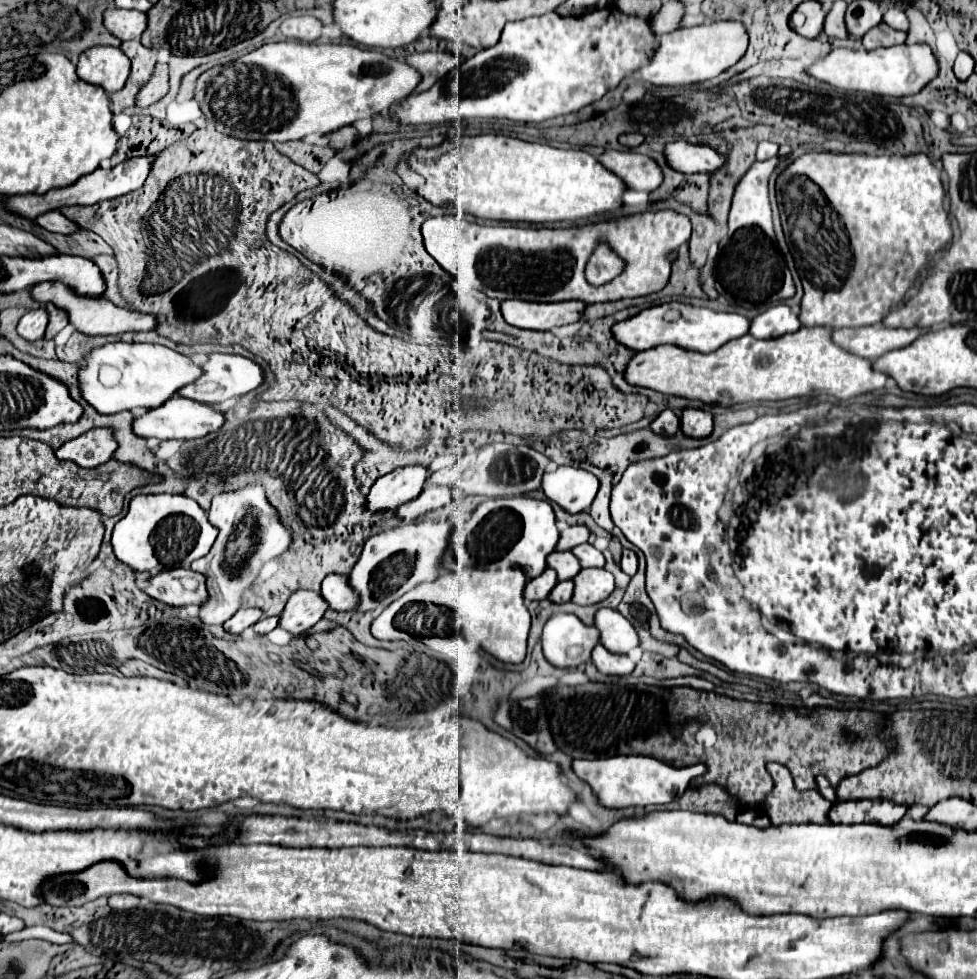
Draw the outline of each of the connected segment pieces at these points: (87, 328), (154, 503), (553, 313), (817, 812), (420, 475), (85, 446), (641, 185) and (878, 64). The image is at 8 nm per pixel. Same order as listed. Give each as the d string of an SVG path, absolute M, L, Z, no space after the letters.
M45 283L45 285L35 285L31 289L33 299L39 303L53 303L59 309L67 311L69 323L85 333L85 335L117 335L117 333L127 333L127 331L153 331L157 325L157 319L153 315L145 315L139 311L129 311L113 305L109 299L103 295L99 297L87 297L87 295L77 295L69 285L63 283Z
M137 495L131 499L129 513L113 527L113 549L119 561L129 565L135 571L165 571L175 565L183 565L189 559L191 563L209 553L217 529L207 521L207 513L185 495Z
M521 299L501 301L503 319L519 329L549 331L567 323L577 323L585 303L581 301L563 301L563 303L531 303Z
M771 763L767 765L773 777L773 791L765 797L765 811L773 825L783 823L826 824L827 814L833 803L823 799L817 791L797 791L787 767Z
M409 465L409 467L395 469L391 473L379 477L367 495L365 507L371 513L395 511L405 501L419 497L419 493L425 487L427 475L429 475L427 467Z
M93 429L67 441L55 453L57 457L69 459L81 467L97 467L113 457L113 449L117 449L117 443L113 441L111 429Z
M605 151L597 161L633 191L655 191L663 181L659 165L635 151Z
M895 45L889 49L833 49L825 59L817 61L809 73L829 83L837 89L845 91L867 91L881 97L907 97L919 93L929 81L933 81L939 73L939 63L929 45Z

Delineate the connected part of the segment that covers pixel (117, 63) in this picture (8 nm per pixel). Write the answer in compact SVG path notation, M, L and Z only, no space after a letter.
M93 47L81 53L77 63L77 75L97 87L109 91L119 91L129 79L129 59L117 47Z

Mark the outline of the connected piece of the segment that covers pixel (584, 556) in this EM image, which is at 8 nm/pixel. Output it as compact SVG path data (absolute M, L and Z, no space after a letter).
M583 543L583 545L577 545L571 549L571 553L579 559L581 567L587 569L587 567L603 567L605 565L605 557L601 551L597 551L593 545L589 543Z

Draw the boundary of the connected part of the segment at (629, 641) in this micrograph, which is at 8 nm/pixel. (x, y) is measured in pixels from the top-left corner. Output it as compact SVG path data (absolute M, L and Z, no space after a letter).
M599 609L595 615L595 627L601 631L601 643L605 649L625 655L639 647L639 635L635 627L617 609Z

